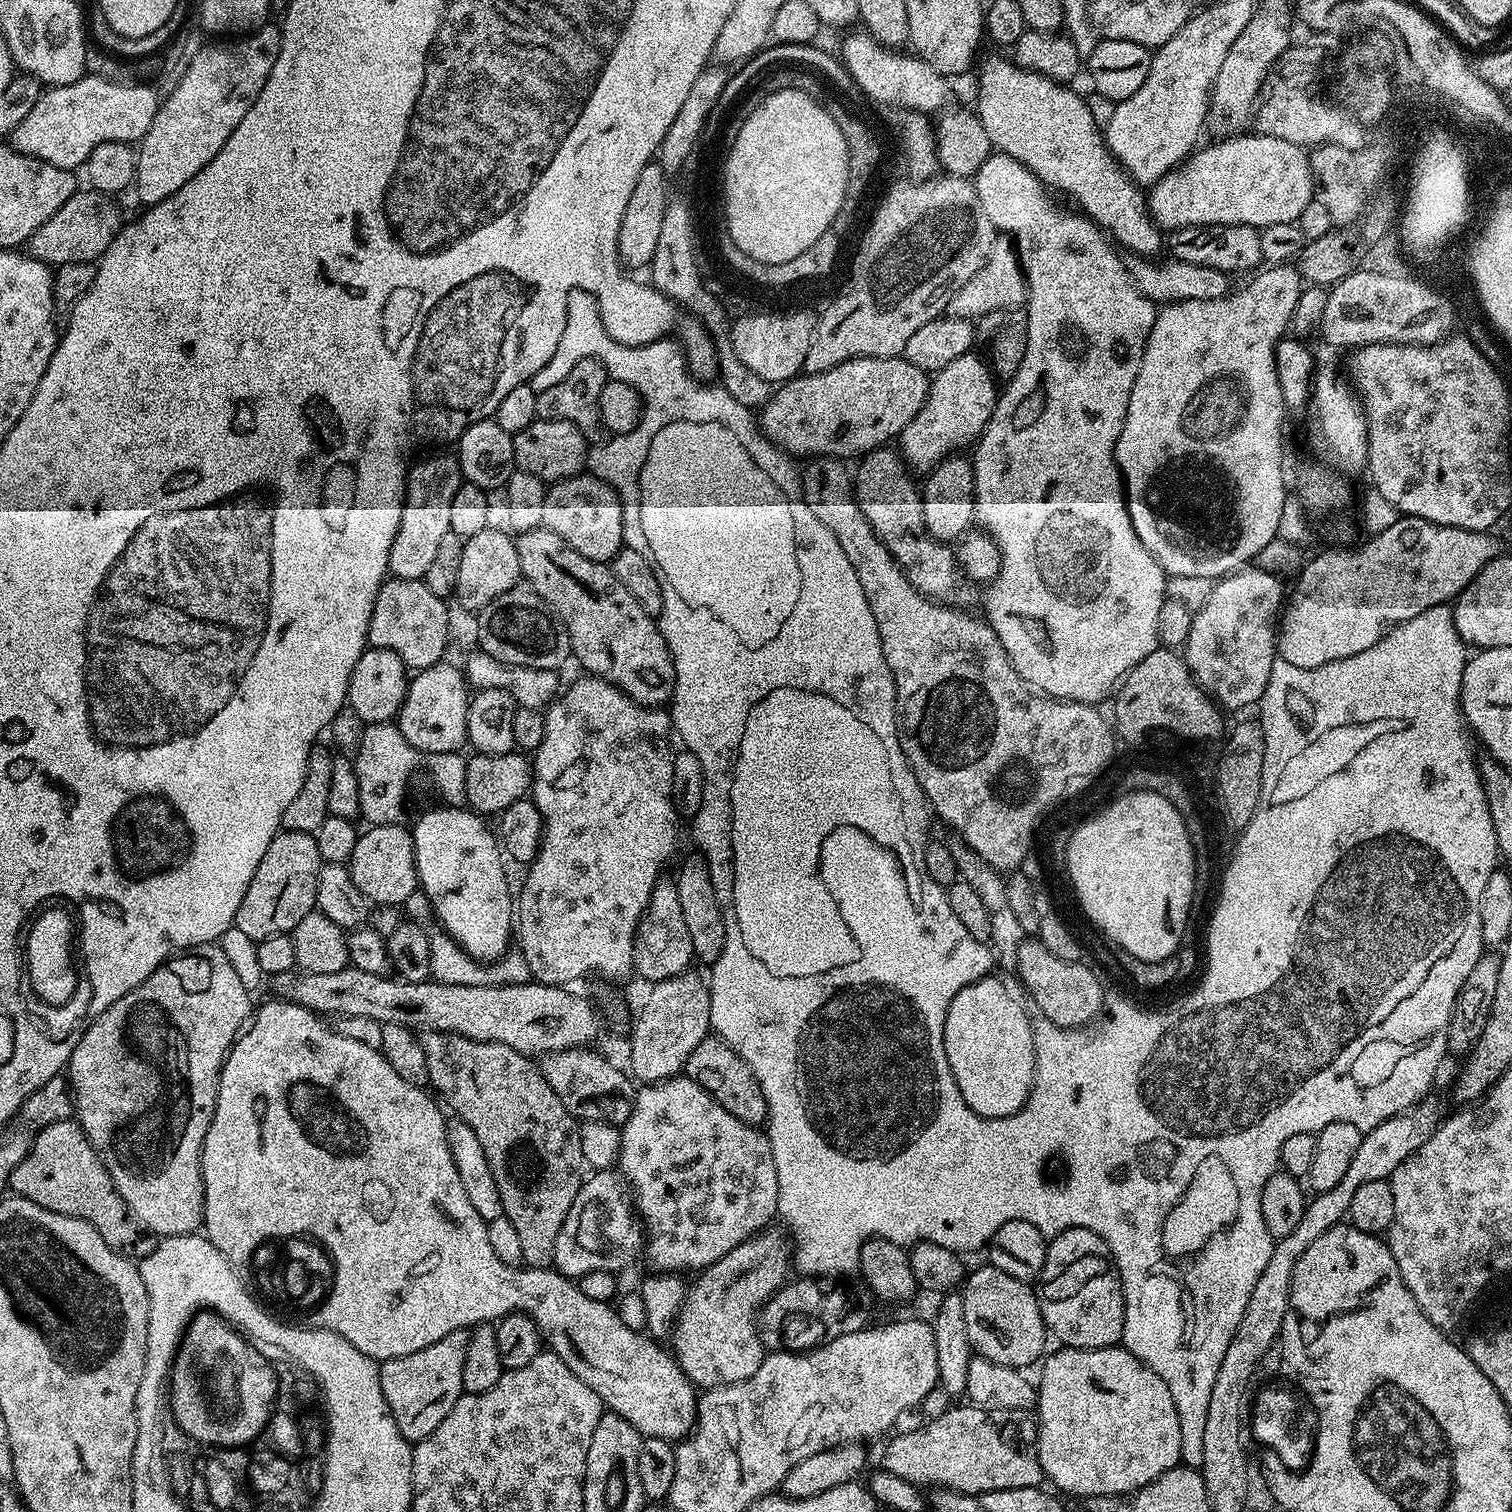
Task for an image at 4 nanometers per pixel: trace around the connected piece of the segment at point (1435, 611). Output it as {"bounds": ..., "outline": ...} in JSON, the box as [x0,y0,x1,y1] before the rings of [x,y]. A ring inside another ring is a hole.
{"bounds":[530,288,1498,1470],"outline":[[[576,288],[568,293],[566,298],[566,326],[562,330],[562,339],[558,341],[558,350],[554,350],[554,358],[550,358],[550,362],[546,362],[546,366],[542,366],[542,370],[538,370],[538,374],[532,376],[530,381],[532,388],[538,394],[542,390],[550,390],[550,386],[556,386],[558,382],[562,382],[562,379],[566,378],[578,361],[585,360],[587,356],[597,360],[608,371],[611,379],[626,382],[626,386],[634,386],[634,390],[638,390],[638,394],[644,402],[638,426],[634,426],[634,430],[630,430],[626,434],[608,438],[605,444],[600,444],[597,448],[595,445],[589,451],[586,468],[591,475],[604,480],[619,494],[624,507],[625,541],[635,541],[632,539],[636,536],[637,524],[641,534],[644,535],[645,542],[648,543],[647,555],[662,577],[662,610],[658,617],[658,623],[662,638],[672,655],[674,674],[676,675],[676,685],[670,701],[672,726],[675,735],[677,737],[680,735],[680,740],[684,743],[681,745],[687,751],[692,752],[694,758],[698,758],[698,762],[702,762],[704,771],[702,806],[698,810],[698,814],[691,817],[690,820],[692,836],[696,839],[697,846],[701,848],[697,849],[708,863],[710,878],[714,882],[716,897],[726,922],[726,946],[722,946],[722,954],[710,968],[710,972],[712,972],[712,980],[710,976],[711,1031],[721,1040],[725,1040],[744,1059],[746,1066],[750,1066],[754,1078],[758,1078],[758,1086],[762,1086],[762,1094],[766,1098],[768,1107],[766,1135],[770,1142],[770,1150],[774,1154],[774,1170],[778,1170],[778,1206],[776,1211],[779,1219],[781,1221],[784,1219],[783,1227],[790,1233],[790,1240],[794,1245],[795,1271],[800,1271],[797,1273],[808,1278],[844,1276],[847,1272],[855,1273],[860,1267],[862,1246],[867,1240],[873,1240],[876,1236],[905,1246],[918,1244],[925,1240],[934,1242],[938,1246],[946,1246],[954,1253],[965,1254],[964,1252],[972,1252],[975,1248],[983,1249],[999,1228],[1006,1226],[1006,1222],[1015,1220],[1030,1222],[1030,1226],[1038,1226],[1038,1230],[1045,1238],[1051,1238],[1059,1232],[1065,1232],[1071,1228],[1090,1230],[1106,1242],[1112,1260],[1116,1263],[1116,1269],[1120,1271],[1120,1281],[1124,1291],[1123,1347],[1127,1348],[1130,1354],[1134,1354],[1134,1358],[1138,1358],[1150,1370],[1154,1370],[1154,1374],[1158,1374],[1158,1378],[1162,1378],[1162,1382],[1166,1382],[1166,1390],[1170,1390],[1170,1398],[1174,1398],[1174,1406],[1178,1410],[1178,1422],[1182,1430],[1180,1459],[1184,1461],[1187,1456],[1190,1456],[1190,1463],[1187,1467],[1198,1470],[1202,1466],[1202,1441],[1206,1430],[1206,1409],[1210,1407],[1210,1390],[1214,1390],[1214,1378],[1218,1378],[1218,1366],[1222,1366],[1222,1358],[1226,1358],[1226,1346],[1230,1346],[1230,1338],[1234,1338],[1234,1330],[1238,1330],[1238,1322],[1242,1322],[1242,1314],[1246,1314],[1246,1302],[1250,1302],[1250,1294],[1254,1291],[1254,1286],[1258,1283],[1258,1278],[1261,1276],[1266,1262],[1270,1262],[1274,1238],[1270,1234],[1270,1230],[1266,1230],[1266,1222],[1262,1222],[1262,1186],[1266,1186],[1266,1182],[1272,1177],[1273,1172],[1280,1168],[1282,1142],[1286,1142],[1286,1138],[1291,1138],[1294,1134],[1321,1132],[1323,1128],[1330,1126],[1330,1122],[1350,1122],[1354,1126],[1358,1126],[1361,1132],[1369,1132],[1374,1126],[1386,1122],[1386,1118],[1394,1118],[1394,1114],[1405,1112],[1407,1108],[1413,1108],[1415,1104],[1419,1104],[1425,1096],[1429,1095],[1433,1091],[1432,1083],[1436,1080],[1436,1071],[1439,1070],[1444,1056],[1449,1055],[1444,1032],[1448,1028],[1450,1014],[1454,1010],[1454,1002],[1458,998],[1458,990],[1462,990],[1462,982],[1466,982],[1470,970],[1474,970],[1478,958],[1486,948],[1482,938],[1480,903],[1482,902],[1482,890],[1486,886],[1486,878],[1490,878],[1490,874],[1497,871],[1498,853],[1494,822],[1490,818],[1486,794],[1480,781],[1478,760],[1477,757],[1472,757],[1472,748],[1468,745],[1467,738],[1464,737],[1466,721],[1460,711],[1460,687],[1466,663],[1466,655],[1464,656],[1466,645],[1456,629],[1452,608],[1448,604],[1430,606],[1430,610],[1422,610],[1422,614],[1418,614],[1418,618],[1410,618],[1406,622],[1390,628],[1377,644],[1370,646],[1370,650],[1362,650],[1362,654],[1350,654],[1350,658],[1338,658],[1334,662],[1326,662],[1326,666],[1299,668],[1290,666],[1290,662],[1279,658],[1274,662],[1274,666],[1270,670],[1270,682],[1266,682],[1266,690],[1258,705],[1258,711],[1260,711],[1258,721],[1262,728],[1262,734],[1265,735],[1262,794],[1258,806],[1254,810],[1254,818],[1250,818],[1250,822],[1239,833],[1240,841],[1237,842],[1236,849],[1232,852],[1232,861],[1229,862],[1228,869],[1224,872],[1224,881],[1220,884],[1220,897],[1216,900],[1216,909],[1213,910],[1212,917],[1208,920],[1208,965],[1204,968],[1204,981],[1197,986],[1196,992],[1174,1001],[1173,1004],[1166,1005],[1165,1008],[1158,1009],[1157,1012],[1147,1012],[1144,1008],[1135,1008],[1128,1000],[1109,999],[1106,1004],[1106,1015],[1099,1021],[1100,1028],[1096,1028],[1097,1026],[1059,1028],[1054,1022],[1043,1018],[1037,1019],[1034,1024],[1036,1069],[1028,1100],[1024,1107],[1018,1109],[1012,1116],[988,1119],[979,1116],[963,1101],[962,1094],[959,1093],[958,1086],[951,1076],[950,1065],[946,1060],[946,1052],[943,1050],[943,1023],[946,1022],[947,1008],[954,996],[963,987],[978,982],[993,971],[994,953],[987,943],[976,941],[970,936],[970,931],[962,926],[957,915],[951,910],[945,888],[938,882],[934,882],[934,878],[930,878],[930,874],[926,874],[924,847],[928,845],[930,839],[930,833],[928,833],[930,805],[924,799],[920,783],[914,778],[912,766],[908,763],[900,745],[900,735],[896,733],[896,683],[890,674],[890,666],[886,666],[886,658],[882,654],[882,638],[878,634],[878,622],[874,622],[874,614],[870,614],[870,602],[866,602],[866,594],[862,594],[862,582],[858,582],[858,574],[854,570],[854,566],[850,566],[850,558],[846,558],[846,550],[842,550],[838,538],[834,538],[834,534],[830,534],[830,530],[826,530],[826,526],[822,526],[822,522],[818,522],[818,518],[814,518],[814,510],[810,510],[810,506],[806,506],[800,491],[798,468],[792,465],[795,463],[764,437],[753,413],[746,406],[738,403],[725,388],[712,382],[696,379],[688,368],[688,357],[683,347],[675,339],[655,340],[642,346],[626,346],[622,342],[614,342],[614,338],[610,338],[610,334],[606,334],[606,330],[602,326],[602,318],[595,295]],[[1051,1160],[1060,1167],[1056,1172],[1056,1180],[1054,1177],[1048,1176],[1047,1168]]]}

